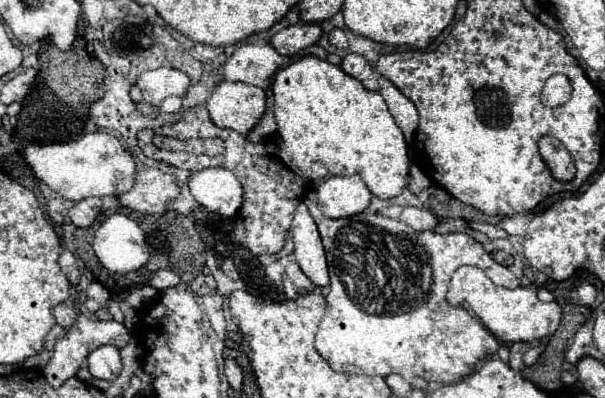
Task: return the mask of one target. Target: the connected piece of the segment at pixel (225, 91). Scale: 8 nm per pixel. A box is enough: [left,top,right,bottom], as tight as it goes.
[206,80,264,134]

